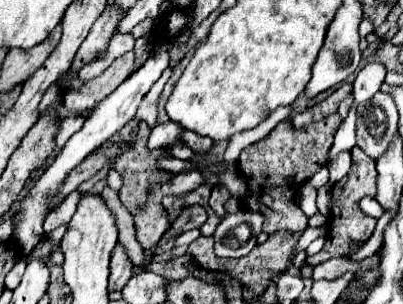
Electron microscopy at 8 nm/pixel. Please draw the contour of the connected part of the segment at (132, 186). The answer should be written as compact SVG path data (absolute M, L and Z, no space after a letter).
M141 122L139 138L133 144L133 150L125 152L115 162L115 170L123 178L123 188L119 192L119 198L131 214L137 214L143 208L143 204L147 200L147 192L153 184L171 180L169 172L163 172L157 168L157 158L167 156L165 150L159 148L159 150L149 152L145 146L149 132L151 132L149 126L145 122Z

